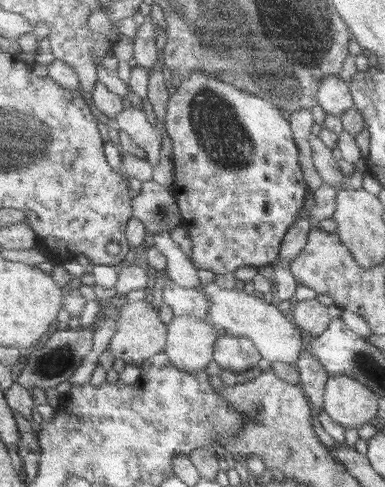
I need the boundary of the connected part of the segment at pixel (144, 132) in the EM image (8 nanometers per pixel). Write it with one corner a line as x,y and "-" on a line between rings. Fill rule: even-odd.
130,107
121,111
116,117
114,126
118,130
124,130
145,149
147,160
154,168
160,163
160,154
163,153
162,135
158,129
152,127
142,108

